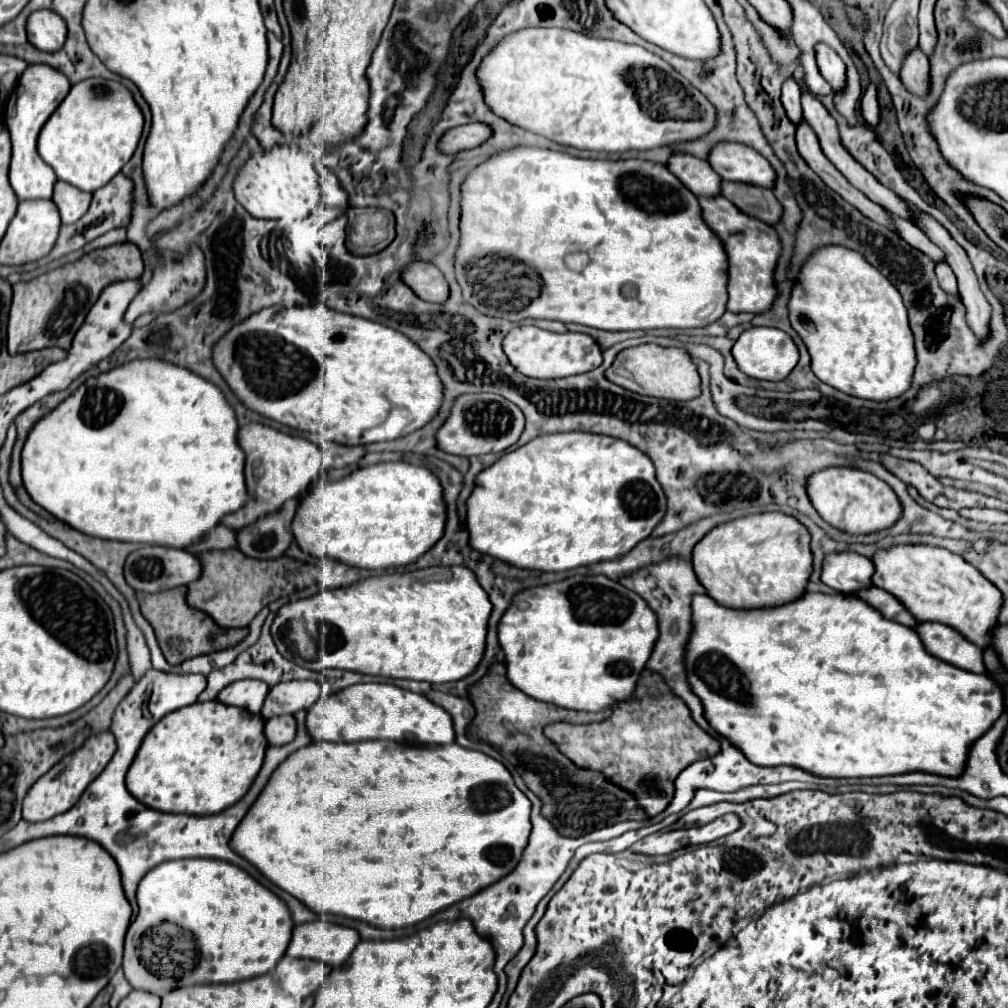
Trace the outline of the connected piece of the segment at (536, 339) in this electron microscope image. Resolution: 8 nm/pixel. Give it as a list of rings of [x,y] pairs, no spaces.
[[[537,326],[513,328],[503,340],[503,352],[507,354],[515,370],[519,370],[523,376],[529,378],[565,378],[593,370],[603,362],[601,348],[591,336],[577,332],[557,334],[557,332],[541,330]]]

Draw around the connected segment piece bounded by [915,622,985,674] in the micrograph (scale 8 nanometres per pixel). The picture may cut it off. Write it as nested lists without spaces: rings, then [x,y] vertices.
[[[921,622],[915,630],[921,636],[927,652],[937,656],[939,660],[949,662],[967,672],[985,674],[983,650],[979,650],[979,646],[963,638],[959,632],[947,626],[939,626],[935,622],[925,622],[925,624]]]

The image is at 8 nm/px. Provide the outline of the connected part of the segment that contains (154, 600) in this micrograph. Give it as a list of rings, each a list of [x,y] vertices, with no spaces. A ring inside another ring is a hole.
[[[181,586],[181,588],[175,588],[175,590],[157,592],[157,594],[137,592],[143,616],[153,626],[157,642],[159,642],[159,648],[163,650],[163,656],[167,658],[167,662],[171,662],[173,666],[181,664],[185,660],[191,660],[195,656],[203,656],[203,654],[211,654],[211,652],[233,648],[249,634],[249,628],[231,628],[231,630],[221,628],[219,624],[215,624],[215,620],[211,616],[207,616],[201,610],[191,608],[187,604],[185,596],[187,596],[187,586]]]

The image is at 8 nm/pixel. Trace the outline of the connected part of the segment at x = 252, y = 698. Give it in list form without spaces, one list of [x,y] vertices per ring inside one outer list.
[[[243,680],[227,686],[227,690],[221,690],[219,702],[243,708],[251,714],[259,714],[263,708],[263,702],[269,694],[269,686],[259,680]]]

